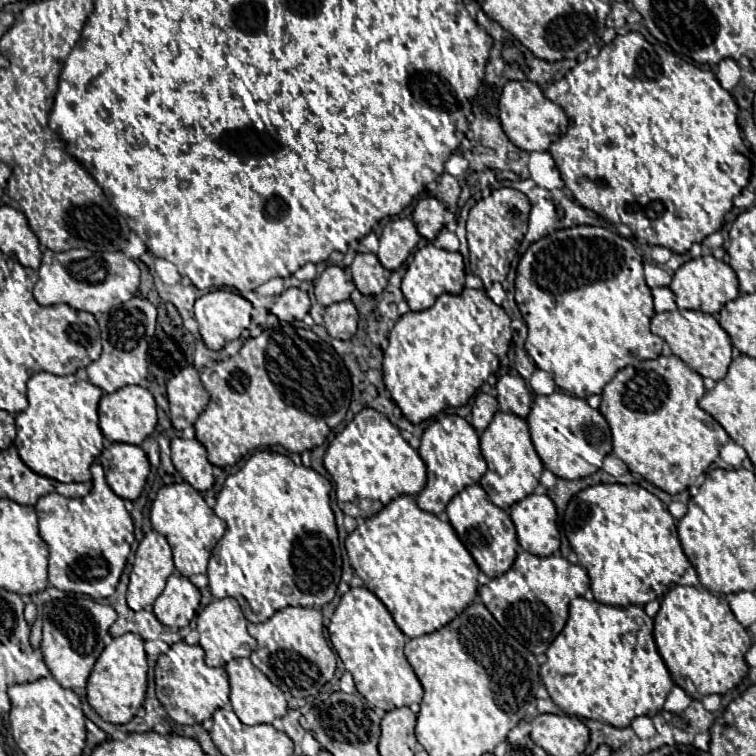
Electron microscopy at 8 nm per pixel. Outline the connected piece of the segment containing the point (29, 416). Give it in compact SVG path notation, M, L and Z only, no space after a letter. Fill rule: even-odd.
M49 372L33 374L27 382L29 408L15 416L15 448L21 460L35 474L57 482L89 482L89 466L103 450L103 434L97 418L101 398L103 390L91 382L75 380L71 384L71 376L55 376Z

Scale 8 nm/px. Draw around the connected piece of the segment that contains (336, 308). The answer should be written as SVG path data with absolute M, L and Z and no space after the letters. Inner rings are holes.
M345 300L345 302L337 302L337 304L331 304L329 308L325 308L323 320L325 320L327 332L333 338L349 340L357 332L359 312L351 300Z

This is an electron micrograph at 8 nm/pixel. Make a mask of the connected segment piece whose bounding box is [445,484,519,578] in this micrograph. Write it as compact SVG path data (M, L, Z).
M479 484L467 486L463 492L459 492L447 506L447 516L451 526L455 528L459 540L465 544L465 548L471 552L471 556L475 558L475 562L479 564L479 568L485 572L487 578L495 578L505 574L517 552L519 552L519 542L517 542L517 534L515 534L515 526L511 516L493 506L493 502L489 502L485 490Z

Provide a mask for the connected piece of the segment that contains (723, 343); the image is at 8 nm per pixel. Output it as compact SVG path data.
M699 310L661 312L651 318L651 332L661 336L669 344L671 352L703 378L725 378L727 368L731 364L733 344L729 334L719 326L719 322L711 314Z

